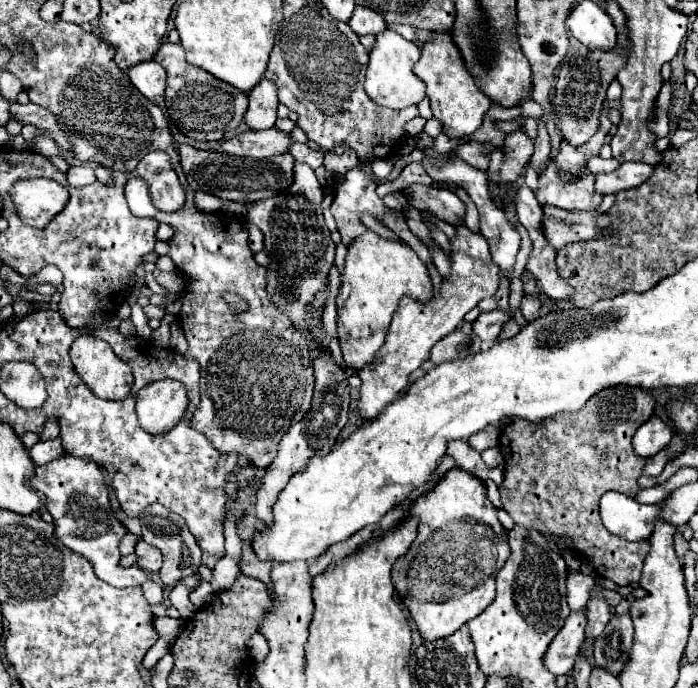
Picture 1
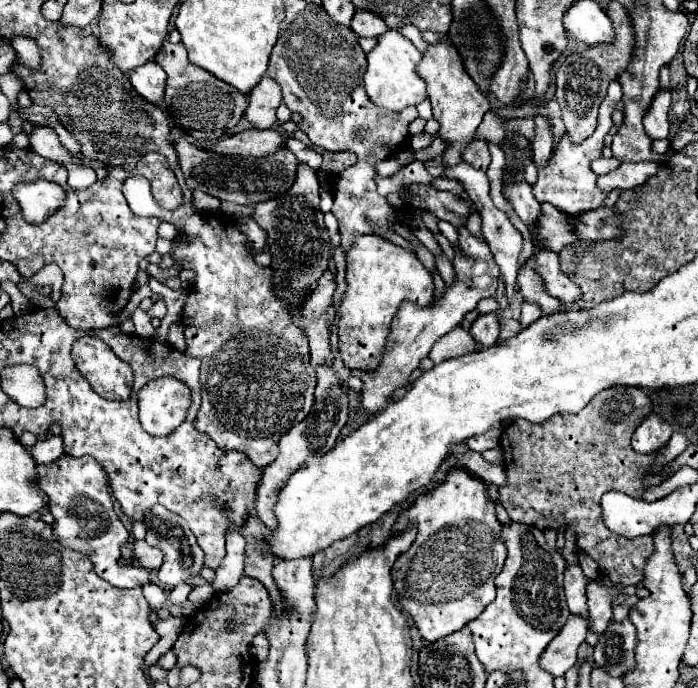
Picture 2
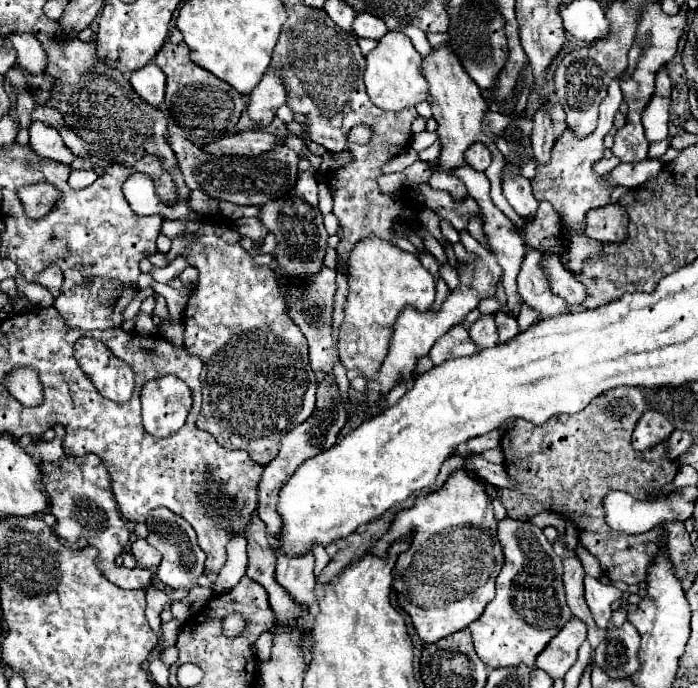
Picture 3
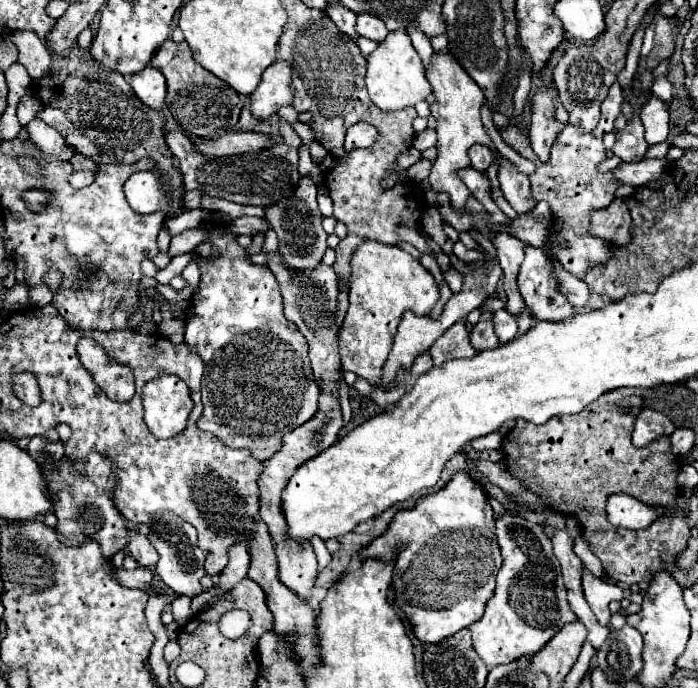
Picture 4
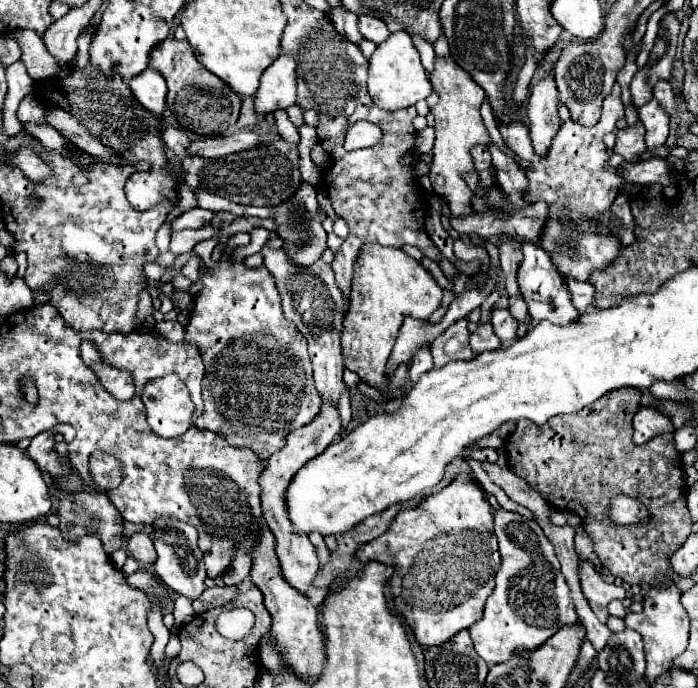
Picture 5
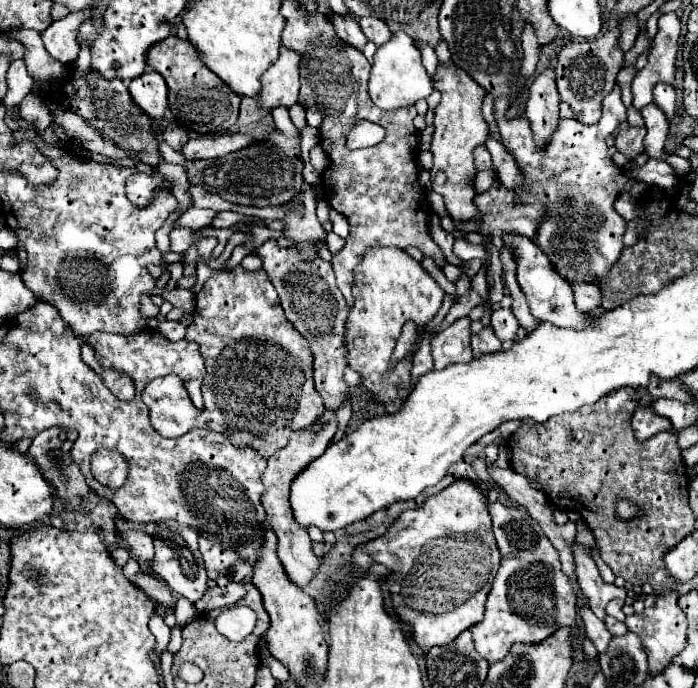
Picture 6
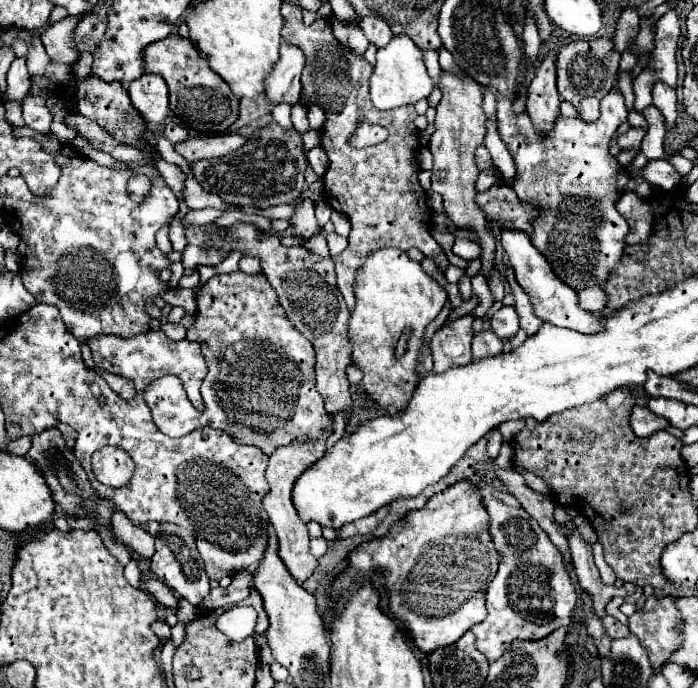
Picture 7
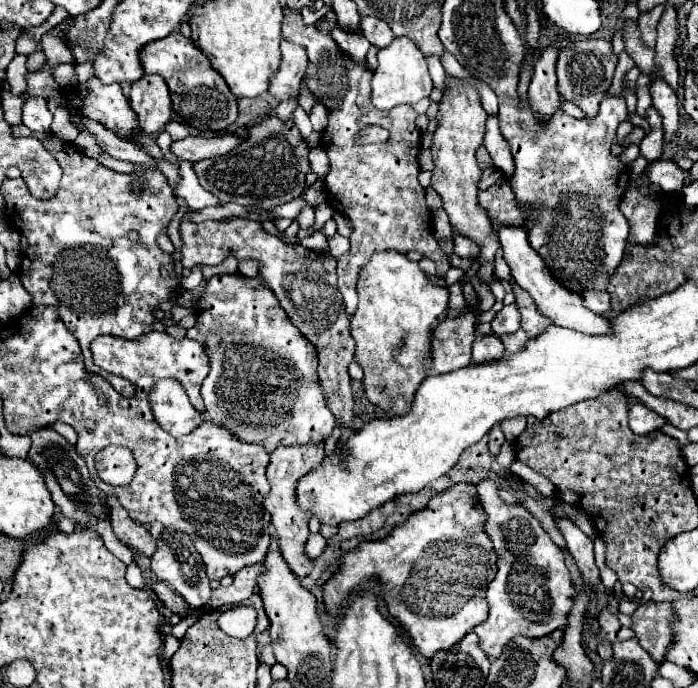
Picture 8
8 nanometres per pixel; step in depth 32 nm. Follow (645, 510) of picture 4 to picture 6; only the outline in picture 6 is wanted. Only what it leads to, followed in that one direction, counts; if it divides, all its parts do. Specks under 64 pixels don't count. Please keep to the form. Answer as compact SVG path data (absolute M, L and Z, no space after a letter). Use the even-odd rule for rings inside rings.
M618 500L616 514L618 514L620 518L632 518L632 516L636 516L636 514L638 514L638 508L636 508L636 506L632 506L632 504L630 504L630 502L626 502L626 500Z

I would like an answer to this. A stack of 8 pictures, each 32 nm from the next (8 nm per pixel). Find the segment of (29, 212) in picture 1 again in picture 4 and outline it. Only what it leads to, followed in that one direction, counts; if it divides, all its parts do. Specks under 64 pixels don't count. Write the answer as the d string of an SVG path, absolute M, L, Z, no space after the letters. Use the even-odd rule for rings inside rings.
M28 190L24 194L24 200L28 202L28 208L32 208L32 212L38 212L42 208L42 204L46 202L46 192L44 190Z

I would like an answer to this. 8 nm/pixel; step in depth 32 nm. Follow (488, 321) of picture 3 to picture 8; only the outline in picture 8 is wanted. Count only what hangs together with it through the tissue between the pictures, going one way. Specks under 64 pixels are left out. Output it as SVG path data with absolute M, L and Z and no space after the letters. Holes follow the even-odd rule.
M476 336L472 346L472 364L486 364L504 356L504 344L498 336Z

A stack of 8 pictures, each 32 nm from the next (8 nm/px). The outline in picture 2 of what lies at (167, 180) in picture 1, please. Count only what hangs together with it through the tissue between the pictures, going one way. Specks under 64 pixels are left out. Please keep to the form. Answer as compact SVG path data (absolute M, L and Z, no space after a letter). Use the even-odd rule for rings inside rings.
M146 154L146 156L142 156L138 160L138 164L136 164L136 172L150 180L154 198L158 200L160 206L176 208L182 202L180 186L176 182L174 174L170 172L164 156L160 156L160 154Z

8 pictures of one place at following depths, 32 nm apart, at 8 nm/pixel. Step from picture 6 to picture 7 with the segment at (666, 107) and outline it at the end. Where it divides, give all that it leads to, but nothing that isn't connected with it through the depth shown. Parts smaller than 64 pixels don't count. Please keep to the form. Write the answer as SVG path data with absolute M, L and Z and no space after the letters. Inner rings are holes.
M656 82L652 86L652 98L654 98L654 106L662 112L664 120L666 120L666 130L670 132L676 126L676 118L678 118L678 108L676 108L676 90L670 88L664 82Z

